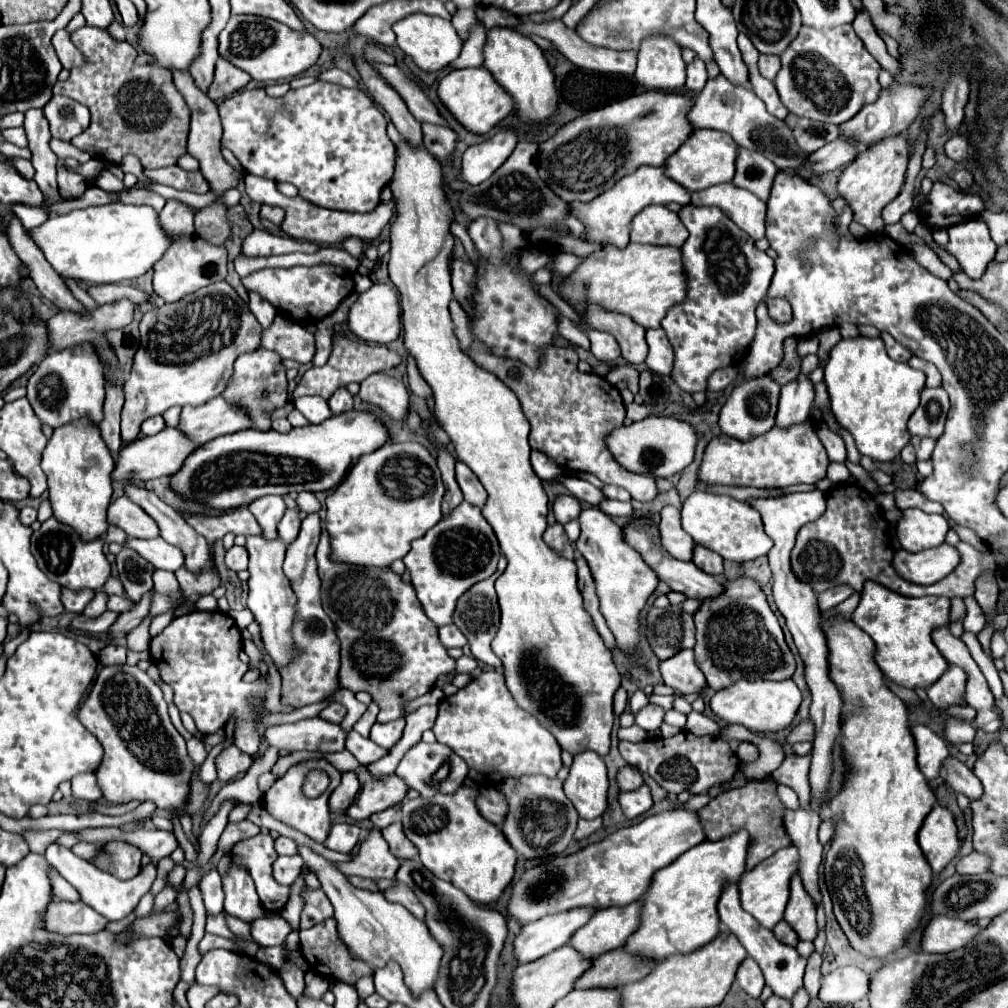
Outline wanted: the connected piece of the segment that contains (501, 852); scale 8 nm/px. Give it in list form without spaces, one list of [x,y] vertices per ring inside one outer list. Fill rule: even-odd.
[[[460,787],[452,795],[434,795],[430,799],[416,797],[416,799],[406,799],[402,803],[402,825],[406,837],[418,847],[418,859],[424,863],[426,869],[430,869],[438,879],[450,881],[454,887],[462,889],[474,903],[478,905],[490,905],[496,903],[504,889],[512,883],[514,879],[514,869],[516,869],[516,851],[510,847],[510,843],[504,839],[502,829],[488,823],[478,811],[476,811],[476,795],[478,789],[468,789]]]

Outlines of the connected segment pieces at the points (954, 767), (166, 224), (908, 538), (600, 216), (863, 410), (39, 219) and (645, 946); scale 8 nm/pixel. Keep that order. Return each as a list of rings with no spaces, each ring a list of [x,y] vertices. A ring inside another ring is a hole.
[[[948,757],[944,761],[944,769],[946,769],[946,783],[956,791],[968,797],[968,801],[976,801],[982,797],[982,783],[978,781],[978,777],[964,765],[960,763],[956,757]]]
[[[168,199],[160,211],[160,223],[172,237],[194,233],[194,209],[178,199]]]
[[[906,509],[896,527],[896,535],[906,551],[918,553],[942,545],[948,529],[950,525],[944,515],[930,515],[922,509]]]
[[[662,165],[662,167],[640,167],[632,175],[626,175],[624,179],[620,179],[612,189],[598,195],[594,201],[572,203],[572,211],[586,225],[586,231],[588,231],[588,235],[584,237],[586,241],[594,241],[600,245],[626,247],[632,217],[648,205],[666,205],[668,203],[688,205],[690,203],[690,191],[684,189],[680,183],[672,181],[670,177],[666,177],[664,165]]]
[[[880,337],[842,339],[824,367],[824,383],[838,423],[852,433],[862,455],[876,461],[892,461],[908,445],[908,419],[916,411],[926,375],[886,355]]]
[[[14,203],[14,205],[10,205],[10,209],[12,209],[12,211],[14,211],[14,215],[22,221],[22,225],[24,225],[24,229],[26,229],[26,231],[32,231],[32,229],[40,227],[40,225],[48,219],[46,211],[44,211],[42,207],[36,207],[36,205]]]
[[[740,829],[718,841],[704,841],[688,849],[676,863],[660,869],[644,895],[644,913],[640,929],[626,941],[628,953],[666,959],[672,953],[690,953],[706,945],[720,933],[718,899],[726,885],[738,885],[746,873],[750,835]]]

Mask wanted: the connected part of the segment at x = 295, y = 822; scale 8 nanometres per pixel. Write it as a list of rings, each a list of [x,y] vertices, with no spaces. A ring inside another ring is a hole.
[[[312,759],[312,761],[304,761],[302,765],[294,765],[286,771],[286,775],[282,775],[272,787],[270,791],[264,795],[264,805],[268,809],[268,813],[272,817],[276,817],[278,821],[286,823],[286,825],[292,825],[294,829],[302,831],[304,835],[308,835],[310,839],[314,839],[316,843],[324,843],[326,835],[328,835],[328,829],[330,829],[330,809],[328,809],[328,797],[334,789],[334,785],[340,783],[340,773],[326,761],[326,759]],[[314,769],[320,769],[320,771],[326,771],[328,777],[330,777],[330,785],[328,789],[316,797],[316,799],[308,799],[304,793],[302,793],[302,785],[304,785],[304,779],[308,775],[308,771],[314,771]]]

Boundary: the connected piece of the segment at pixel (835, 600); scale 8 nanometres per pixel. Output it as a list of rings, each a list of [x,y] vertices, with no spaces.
[[[842,585],[842,587],[834,587],[834,589],[828,589],[824,593],[818,595],[818,603],[820,603],[820,611],[828,611],[832,607],[836,607],[838,603],[842,603],[844,599],[848,599],[852,595],[852,587],[848,585]]]

